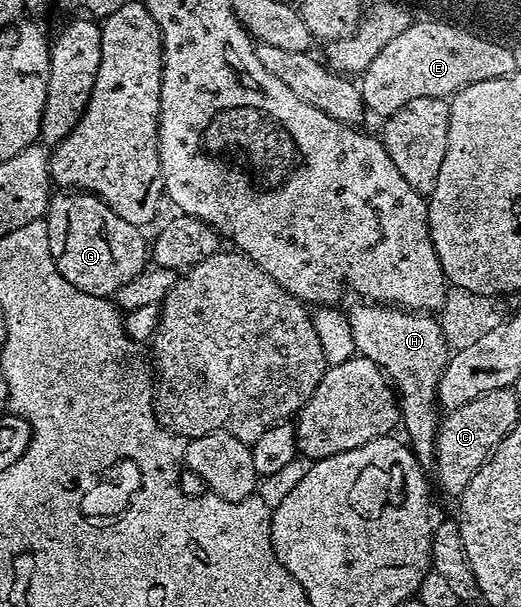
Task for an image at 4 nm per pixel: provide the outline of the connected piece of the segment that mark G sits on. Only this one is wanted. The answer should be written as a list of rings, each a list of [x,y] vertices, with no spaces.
[[[77,189],[58,194],[51,198],[44,218],[50,262],[68,285],[76,285],[78,291],[92,297],[113,297],[120,285],[147,270],[148,239],[142,236],[143,228],[124,221],[124,217],[116,217],[98,195]]]

